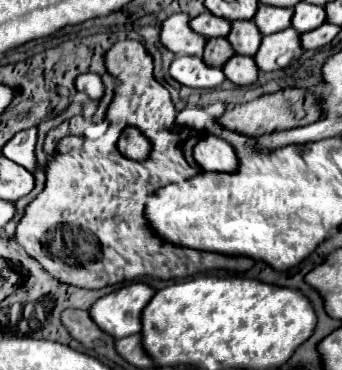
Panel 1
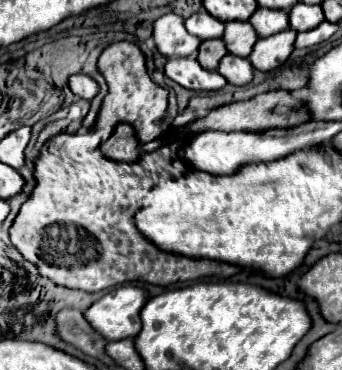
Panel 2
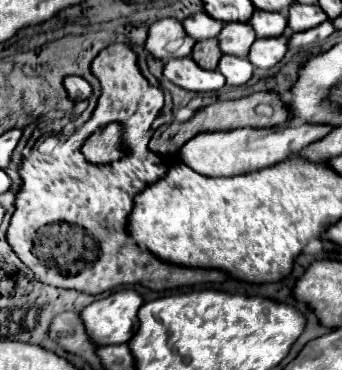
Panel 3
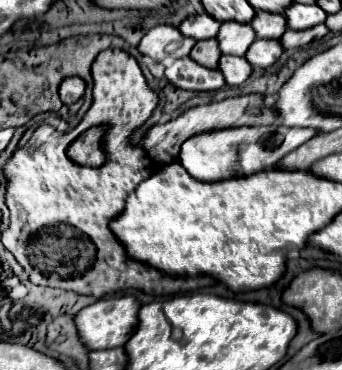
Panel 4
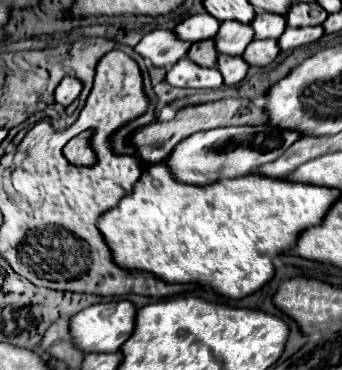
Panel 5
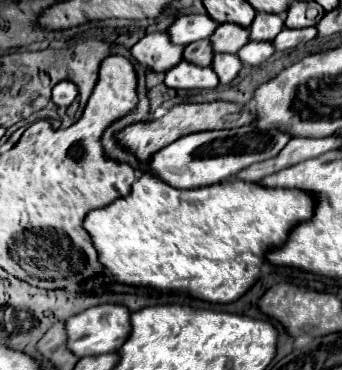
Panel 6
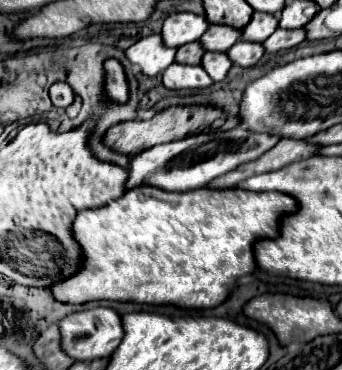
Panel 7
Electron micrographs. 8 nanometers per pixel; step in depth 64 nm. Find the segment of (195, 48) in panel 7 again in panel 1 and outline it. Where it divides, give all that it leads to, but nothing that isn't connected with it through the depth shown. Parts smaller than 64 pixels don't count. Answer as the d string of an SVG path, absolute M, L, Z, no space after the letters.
M210 38L204 48L204 62L210 66L224 66L234 56L232 44L228 44L226 38Z

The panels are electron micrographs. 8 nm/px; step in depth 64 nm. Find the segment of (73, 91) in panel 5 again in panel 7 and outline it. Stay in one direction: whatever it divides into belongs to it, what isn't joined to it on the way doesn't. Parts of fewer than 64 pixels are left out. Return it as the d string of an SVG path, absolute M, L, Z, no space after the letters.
M56 82L50 88L50 100L56 108L68 108L74 102L74 92L64 82Z

